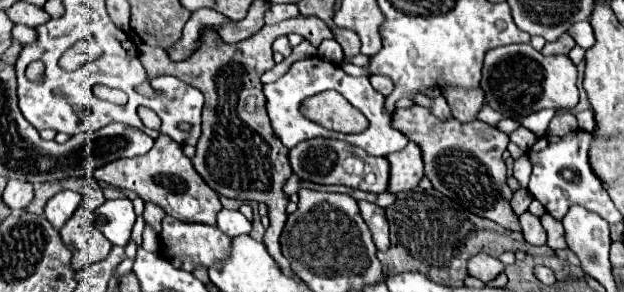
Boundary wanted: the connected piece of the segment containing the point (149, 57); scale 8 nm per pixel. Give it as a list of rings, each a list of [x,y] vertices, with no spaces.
[[[297,16],[273,26],[263,26],[251,38],[237,42],[237,44],[223,44],[217,34],[209,28],[201,28],[203,48],[197,50],[187,60],[171,60],[161,48],[151,48],[147,44],[139,46],[139,58],[149,76],[157,74],[173,74],[183,82],[195,86],[205,96],[205,110],[203,110],[203,132],[195,146],[193,166],[199,176],[219,194],[225,198],[235,200],[249,200],[249,202],[263,202],[269,206],[269,228],[263,236],[263,242],[277,258],[277,264],[285,270],[285,274],[293,274],[289,262],[281,254],[279,236],[283,224],[287,220],[285,206],[289,198],[283,192],[283,184],[289,180],[289,150],[273,138],[273,128],[265,110],[263,98],[263,84],[261,74],[275,66],[271,44],[279,36],[297,33],[308,40],[314,47],[318,47],[325,38],[333,38],[333,32],[325,28],[319,18],[313,16]]]

